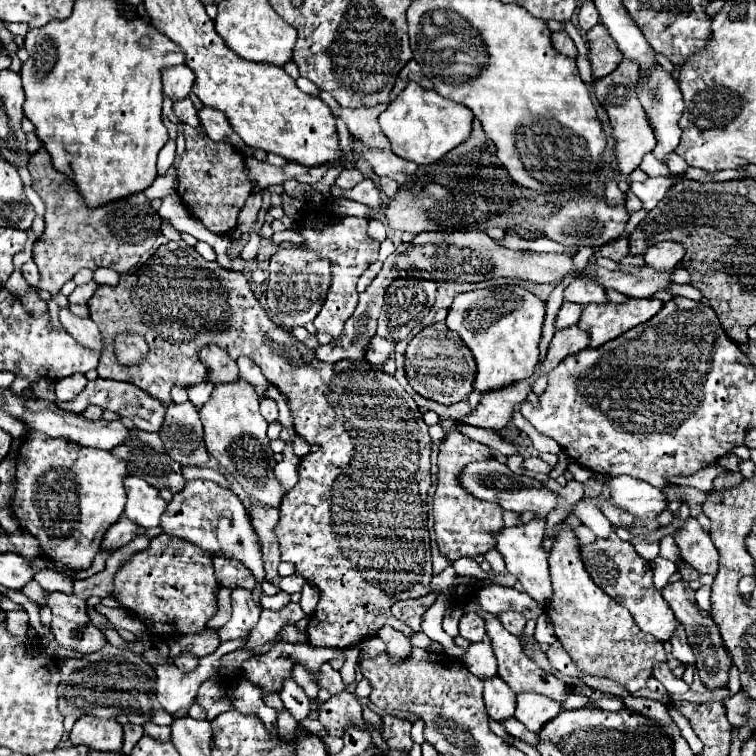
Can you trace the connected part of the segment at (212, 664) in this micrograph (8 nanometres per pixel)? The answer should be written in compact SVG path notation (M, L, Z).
M233 642L221 644L213 654L199 658L199 666L191 674L181 674L175 666L169 666L165 662L167 646L161 646L159 648L161 660L155 666L155 674L157 674L155 694L161 702L161 706L165 708L165 712L173 716L183 708L193 706L195 700L197 700L197 690L199 690L201 682L207 680L207 678L215 678L219 658L223 654L227 654L229 650L233 650Z

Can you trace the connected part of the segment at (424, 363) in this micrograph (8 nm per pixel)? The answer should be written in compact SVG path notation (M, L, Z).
M435 322L425 326L407 346L405 352L405 372L407 380L415 392L425 398L431 398L439 404L453 404L467 400L467 396L475 390L475 374L477 364L467 348L467 344L459 336L451 336L451 332L443 322Z

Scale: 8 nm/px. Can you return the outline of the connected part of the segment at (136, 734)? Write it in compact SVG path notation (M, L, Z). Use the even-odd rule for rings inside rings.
M125 724L125 744L123 744L123 754L129 754L133 750L133 746L139 742L139 738L145 734L141 726L133 726L133 724Z

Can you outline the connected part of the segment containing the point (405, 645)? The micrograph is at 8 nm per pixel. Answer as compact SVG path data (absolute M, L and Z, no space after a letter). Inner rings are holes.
M383 626L377 634L385 644L387 644L387 652L393 654L395 658L403 658L411 652L411 644L409 644L409 638L403 636L401 632L397 632L395 628L391 626Z

